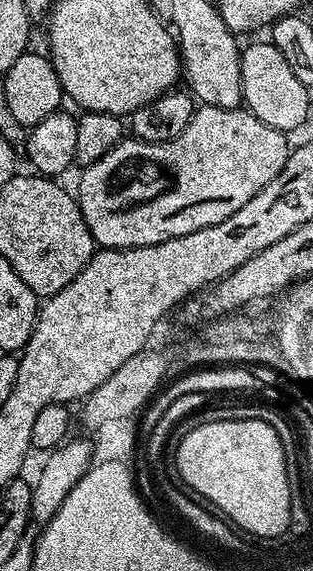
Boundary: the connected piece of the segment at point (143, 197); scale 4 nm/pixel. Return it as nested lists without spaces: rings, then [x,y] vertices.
[[[198,106],[195,107],[188,126],[184,126],[184,130],[180,130],[180,134],[176,134],[176,138],[172,138],[168,142],[156,142],[155,144],[133,138],[123,138],[116,147],[108,150],[108,154],[104,154],[104,158],[85,165],[81,169],[82,177],[78,180],[76,199],[95,245],[102,248],[152,246],[165,240],[180,238],[184,234],[192,234],[196,230],[204,230],[208,226],[216,226],[220,222],[224,222],[224,218],[236,214],[236,210],[240,210],[240,206],[244,206],[244,202],[248,202],[248,198],[256,198],[256,194],[260,194],[260,190],[264,190],[264,186],[268,186],[268,182],[272,182],[272,178],[276,178],[276,174],[280,174],[280,170],[284,170],[284,162],[288,162],[292,151],[292,144],[289,144],[286,140],[289,140],[287,133],[260,122],[260,118],[256,118],[245,107],[217,108],[216,106]]]

